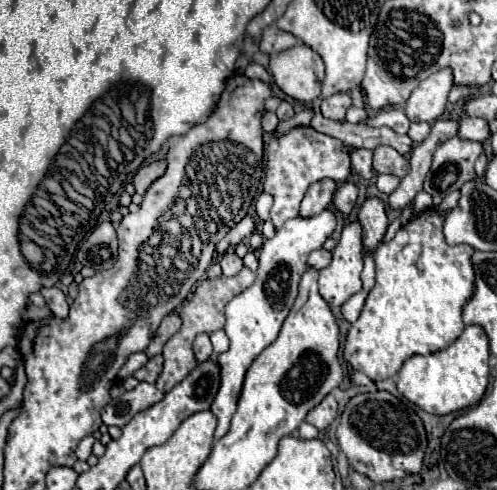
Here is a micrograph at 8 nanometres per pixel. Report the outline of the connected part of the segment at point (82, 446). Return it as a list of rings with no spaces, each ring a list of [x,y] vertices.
[[[86,436],[79,442],[75,454],[79,460],[87,461],[89,456],[92,454],[92,447],[95,442],[95,438],[91,436]]]

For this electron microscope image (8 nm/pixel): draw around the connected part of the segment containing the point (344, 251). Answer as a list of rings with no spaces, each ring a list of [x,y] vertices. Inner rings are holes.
[[[353,220],[345,224],[341,238],[335,246],[333,260],[327,268],[319,270],[319,294],[331,304],[341,306],[355,292],[361,290],[359,274],[363,270],[361,252],[361,224]]]

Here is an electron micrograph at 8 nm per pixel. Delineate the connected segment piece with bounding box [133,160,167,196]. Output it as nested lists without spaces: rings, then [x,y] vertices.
[[[157,160],[157,162],[151,162],[151,164],[147,164],[147,166],[141,166],[139,172],[137,172],[135,178],[133,178],[133,186],[135,186],[137,194],[143,196],[143,194],[147,192],[147,188],[149,188],[157,178],[161,178],[161,176],[165,174],[165,170],[167,170],[167,162],[165,162],[165,160]]]

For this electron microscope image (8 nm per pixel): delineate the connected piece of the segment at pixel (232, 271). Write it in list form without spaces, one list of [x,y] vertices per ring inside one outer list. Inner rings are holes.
[[[231,250],[231,252],[225,252],[225,256],[221,256],[221,262],[219,262],[219,264],[221,264],[225,276],[235,276],[235,274],[243,268],[241,258],[237,258],[233,250]]]

